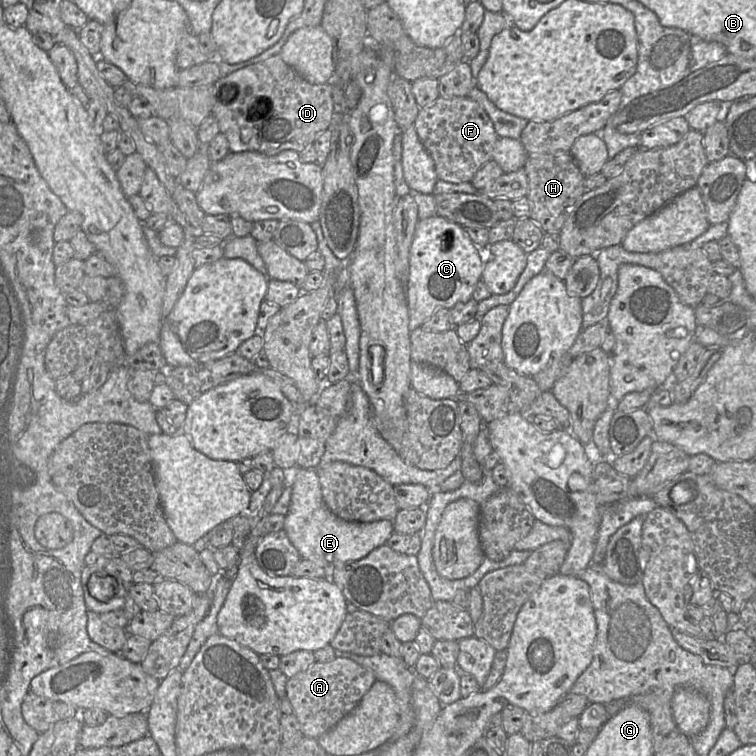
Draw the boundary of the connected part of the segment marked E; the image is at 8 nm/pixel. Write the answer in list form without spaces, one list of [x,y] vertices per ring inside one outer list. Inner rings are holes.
[[[298,468],[283,529],[303,559],[330,569],[365,557],[375,548],[386,544],[394,532],[393,522],[390,520],[346,521],[332,513],[323,500],[315,468]]]

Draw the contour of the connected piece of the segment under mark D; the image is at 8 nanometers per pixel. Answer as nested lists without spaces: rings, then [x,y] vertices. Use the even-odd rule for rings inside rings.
[[[279,54],[264,61],[244,67],[221,77],[213,85],[213,106],[211,115],[218,122],[220,133],[224,134],[229,143],[231,153],[254,151],[266,156],[274,156],[284,150],[302,152],[314,143],[317,136],[328,129],[334,120],[335,107],[332,98],[332,84],[311,84],[287,65]],[[259,98],[269,98],[270,107],[264,114],[256,114],[254,107]],[[242,127],[251,130],[251,137],[244,142],[240,137]]]

